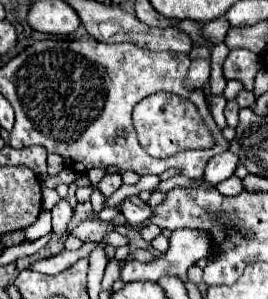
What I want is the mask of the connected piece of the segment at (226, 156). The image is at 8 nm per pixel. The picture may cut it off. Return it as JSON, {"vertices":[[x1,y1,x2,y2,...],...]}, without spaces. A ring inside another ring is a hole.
{"vertices":[[223,151,223,153,215,155,215,157,211,157,211,161,209,161,207,167,205,167,203,181,215,187,217,183,229,179,229,177,235,173,237,161,239,161,239,159,237,159,235,153,231,153,231,151]]}

